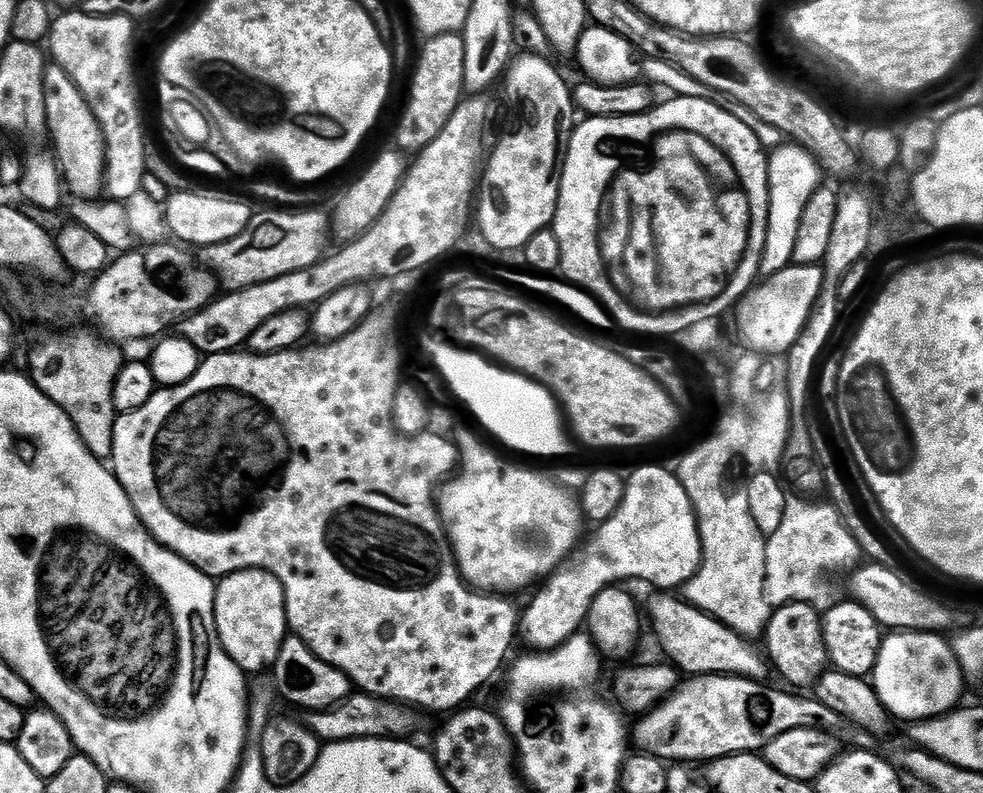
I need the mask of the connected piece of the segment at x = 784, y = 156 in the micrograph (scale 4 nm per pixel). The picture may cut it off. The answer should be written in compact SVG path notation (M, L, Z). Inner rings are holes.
M791 142L781 143L771 149L768 157L768 177L770 178L770 214L766 230L766 246L760 260L760 276L769 277L778 274L792 264L794 241L798 238L798 222L802 222L802 210L806 202L822 187L822 169L816 157L804 148Z

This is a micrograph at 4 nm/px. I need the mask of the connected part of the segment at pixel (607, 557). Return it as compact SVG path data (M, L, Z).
M644 464L632 473L627 473L622 506L618 506L614 518L599 525L593 532L596 533L593 534L584 557L581 560L573 559L567 566L547 577L542 584L544 589L529 602L525 612L523 609L518 620L518 632L522 638L524 635L525 642L532 647L529 649L558 648L570 637L577 635L585 627L590 606L603 588L610 588L621 582L644 580L656 590L676 590L686 584L700 568L700 527L696 521L696 511L690 502L690 494L686 494L679 475L673 469L671 472L660 464Z

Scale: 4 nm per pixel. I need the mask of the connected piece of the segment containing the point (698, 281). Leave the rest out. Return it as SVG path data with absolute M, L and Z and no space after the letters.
M674 132L660 139L658 162L648 176L624 176L624 180L628 180L632 204L640 204L642 208L652 206L654 220L650 222L664 228L660 232L650 232L646 256L652 256L654 274L664 268L670 290L658 290L654 298L648 298L647 311L684 310L687 304L696 304L699 300L711 301L715 297L712 295L723 286L724 279L735 270L736 263L745 256L748 246L748 199L738 186L734 166L724 157L722 150L706 138L693 132Z

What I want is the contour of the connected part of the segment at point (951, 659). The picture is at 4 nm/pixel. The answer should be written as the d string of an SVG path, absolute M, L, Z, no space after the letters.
M893 631L880 642L876 667L870 673L878 698L897 721L932 720L944 716L961 703L966 677L953 645L935 632Z

